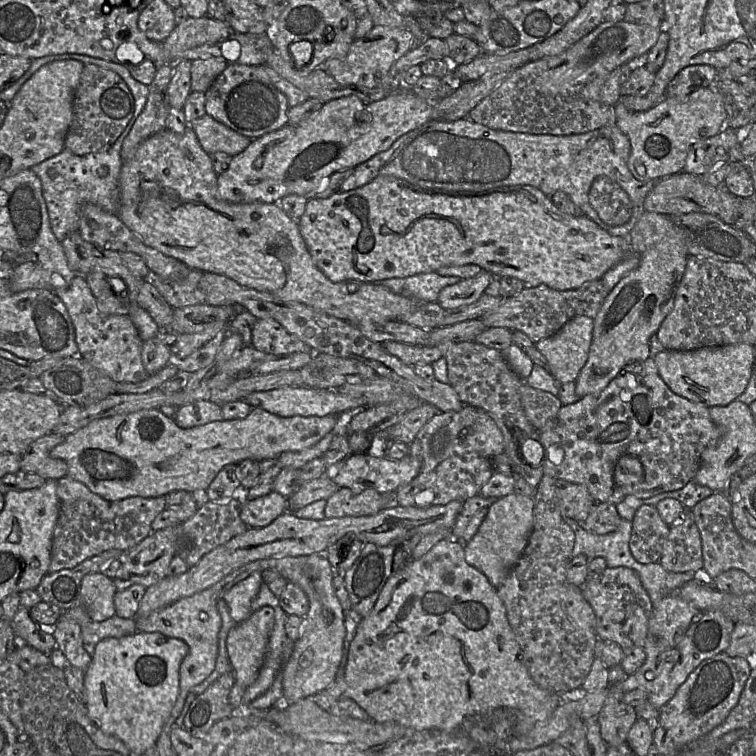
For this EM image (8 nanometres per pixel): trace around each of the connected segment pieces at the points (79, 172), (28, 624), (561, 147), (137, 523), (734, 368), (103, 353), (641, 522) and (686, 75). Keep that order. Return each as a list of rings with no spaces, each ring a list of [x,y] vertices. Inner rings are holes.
[[[72,54],[72,56],[69,56],[69,59],[81,61],[84,65],[97,65],[118,74],[133,95],[134,112],[126,128],[112,145],[102,148],[96,153],[83,156],[77,156],[64,149],[59,154],[30,168],[40,179],[42,196],[45,200],[51,231],[60,243],[68,233],[73,231],[78,232],[80,210],[86,203],[94,204],[105,212],[117,216],[121,204],[119,191],[119,174],[122,166],[120,157],[121,146],[136,119],[144,109],[149,90],[148,86],[136,81],[130,75],[126,65],[81,54]],[[101,166],[108,168],[105,176],[98,175],[98,169]]]
[[[19,606],[11,625],[17,639],[22,639],[25,644],[44,654],[51,654],[57,646],[53,636],[53,627],[33,620],[29,609],[24,606]]]
[[[469,118],[455,121],[432,120],[404,134],[388,150],[374,155],[355,167],[354,172],[341,184],[339,191],[347,192],[362,187],[378,176],[392,176],[416,188],[432,190],[436,193],[451,196],[469,196],[498,187],[529,185],[539,189],[549,197],[558,191],[565,192],[579,207],[580,213],[589,217],[611,235],[625,237],[630,236],[631,230],[646,211],[644,208],[645,198],[661,180],[640,181],[633,176],[628,168],[631,143],[629,137],[616,124],[581,134],[549,135],[494,130]],[[601,175],[607,176],[616,182],[631,199],[633,204],[631,217],[622,225],[608,225],[589,203],[591,185],[595,178]]]
[[[68,476],[57,480],[59,517],[53,534],[49,573],[71,569],[107,550],[129,551],[151,534],[152,522],[166,508],[164,496],[134,496],[108,501],[93,493],[85,484]]]
[[[738,343],[696,350],[663,350],[654,361],[660,377],[675,394],[707,407],[726,406],[747,387],[755,365],[755,346]]]
[[[76,275],[68,288],[53,292],[65,304],[71,318],[79,357],[116,383],[139,383],[150,376],[141,358],[143,341],[130,316],[101,313],[84,276]]]
[[[651,505],[640,506],[631,522],[629,547],[632,556],[642,564],[659,562],[670,526]]]
[[[699,64],[683,68],[668,84],[666,97],[684,99],[693,91],[714,86],[719,70],[711,65]]]

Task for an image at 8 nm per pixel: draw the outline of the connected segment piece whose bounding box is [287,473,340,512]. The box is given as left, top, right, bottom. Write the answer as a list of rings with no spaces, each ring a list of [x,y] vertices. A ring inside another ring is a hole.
[[[325,473],[318,479],[313,479],[300,484],[295,492],[289,496],[288,511],[298,509],[318,500],[327,500],[340,487]]]

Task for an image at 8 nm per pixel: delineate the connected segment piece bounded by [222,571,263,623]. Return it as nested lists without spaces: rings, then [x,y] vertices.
[[[253,572],[224,594],[222,599],[236,623],[243,622],[251,616],[252,601],[257,596],[262,582],[261,572]]]

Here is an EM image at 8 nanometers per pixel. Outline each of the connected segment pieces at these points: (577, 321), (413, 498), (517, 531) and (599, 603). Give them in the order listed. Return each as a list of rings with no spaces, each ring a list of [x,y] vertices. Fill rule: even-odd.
[[[576,316],[554,335],[535,344],[546,358],[549,372],[559,384],[578,378],[588,358],[593,328],[592,318]]]
[[[465,405],[460,411],[438,412],[419,431],[409,445],[409,455],[421,460],[419,474],[407,485],[397,490],[399,506],[428,508],[435,505],[446,505],[457,500],[464,502],[479,495],[481,488],[495,473],[494,458],[504,453],[504,438],[495,421],[483,410]]]
[[[511,493],[496,500],[489,508],[473,538],[465,543],[465,561],[482,572],[498,589],[521,558],[534,527],[534,501],[530,496]]]
[[[607,567],[580,588],[594,611],[598,639],[615,642],[623,649],[644,647],[653,606],[636,571],[627,567]]]

